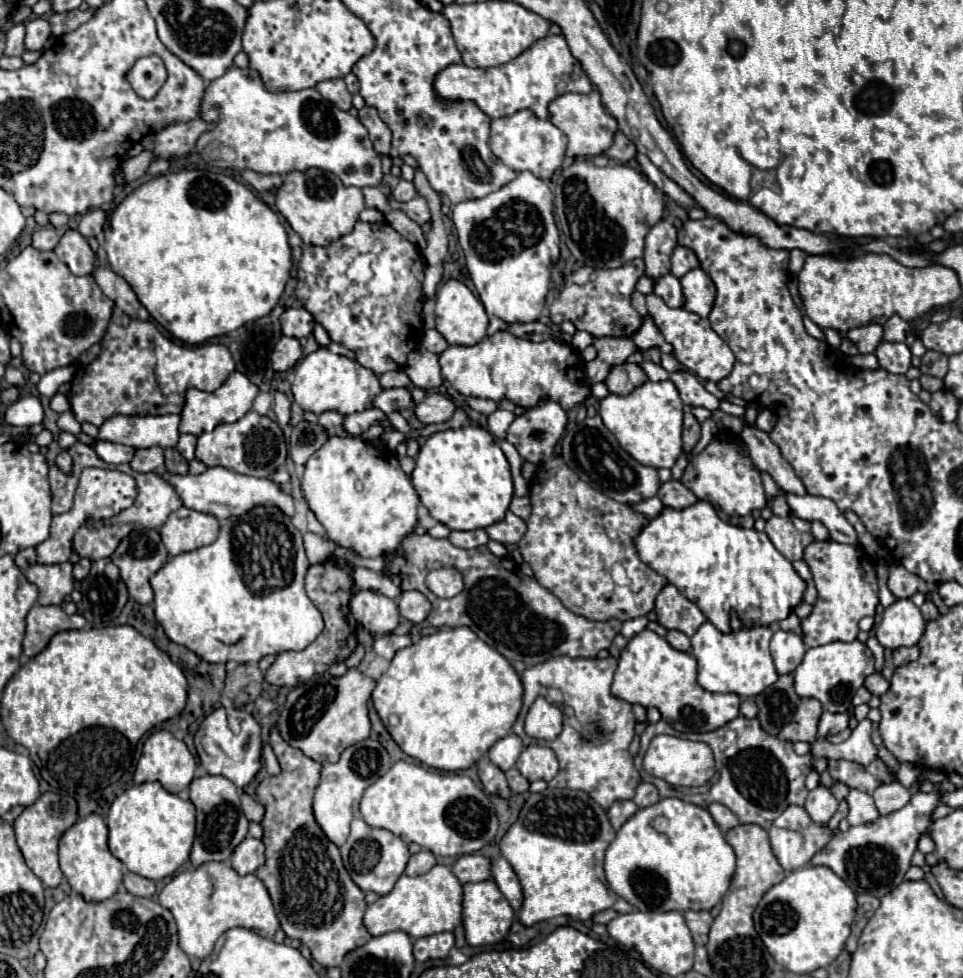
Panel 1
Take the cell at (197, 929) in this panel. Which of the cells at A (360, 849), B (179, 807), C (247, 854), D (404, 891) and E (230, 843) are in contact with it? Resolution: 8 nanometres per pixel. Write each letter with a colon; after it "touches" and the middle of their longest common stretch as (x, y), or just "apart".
A: apart
B: touches (174, 874)
C: touches (237, 872)
D: apart
E: touches (209, 861)

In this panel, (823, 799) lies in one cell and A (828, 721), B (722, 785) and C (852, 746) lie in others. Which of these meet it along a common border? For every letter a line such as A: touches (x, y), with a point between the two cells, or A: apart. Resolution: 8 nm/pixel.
A: apart
B: touches (805, 798)
C: apart

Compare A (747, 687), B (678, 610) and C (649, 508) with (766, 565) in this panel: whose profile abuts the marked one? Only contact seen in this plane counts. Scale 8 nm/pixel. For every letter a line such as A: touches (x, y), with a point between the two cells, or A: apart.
A: touches (719, 629)
B: touches (689, 600)
C: touches (657, 514)

